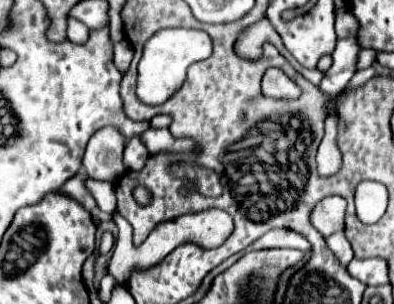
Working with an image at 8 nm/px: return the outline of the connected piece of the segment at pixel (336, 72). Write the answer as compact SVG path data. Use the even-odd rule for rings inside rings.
M344 38L338 40L336 50L332 52L332 66L328 68L328 72L324 74L322 82L320 82L320 90L326 94L338 94L342 92L348 82L352 80L354 72L356 72L356 64L358 64L358 54L360 54L362 46L358 44L356 38Z

